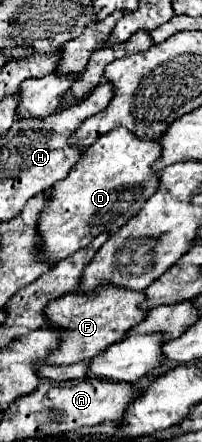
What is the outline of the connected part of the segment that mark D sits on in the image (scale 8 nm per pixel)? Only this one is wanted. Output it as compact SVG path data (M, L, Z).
M123 127L101 135L93 145L85 147L79 163L51 189L51 201L41 213L37 227L45 255L51 261L61 261L87 247L99 233L121 229L157 191L159 175L151 165L159 157L159 141L137 139L137 135Z

